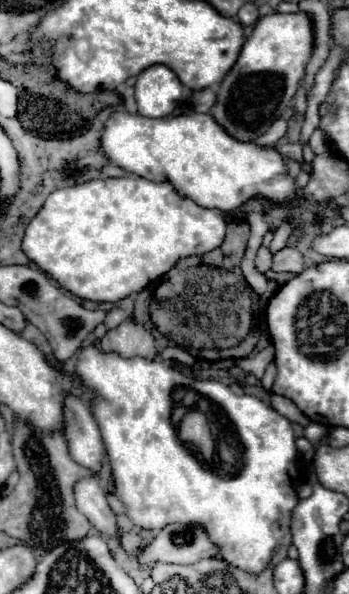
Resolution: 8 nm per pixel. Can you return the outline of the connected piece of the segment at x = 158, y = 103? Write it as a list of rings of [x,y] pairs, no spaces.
[[[154,64],[138,74],[134,88],[138,112],[146,118],[164,118],[182,102],[182,82],[162,64]]]

